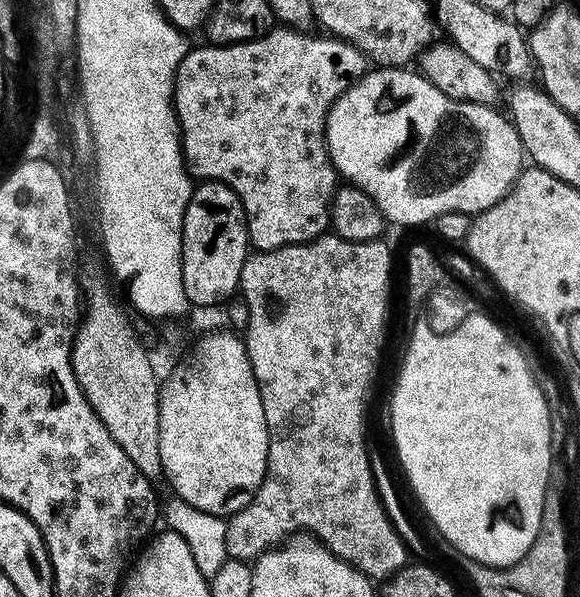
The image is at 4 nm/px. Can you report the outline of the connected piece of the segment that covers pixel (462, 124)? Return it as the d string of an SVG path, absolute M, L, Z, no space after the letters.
M370 70L367 76L358 81L347 83L341 94L331 102L326 117L322 120L322 149L326 154L326 161L330 164L331 173L341 183L347 184L360 198L364 198L374 211L379 223L390 228L418 228L428 226L440 214L445 212L468 212L477 214L486 208L491 208L508 195L514 183L518 181L518 174L524 167L524 153L518 132L513 123L505 115L498 113L497 107L489 104L473 104L467 100L453 100L438 88L437 83L426 80L417 80L414 74L396 72L393 70Z

